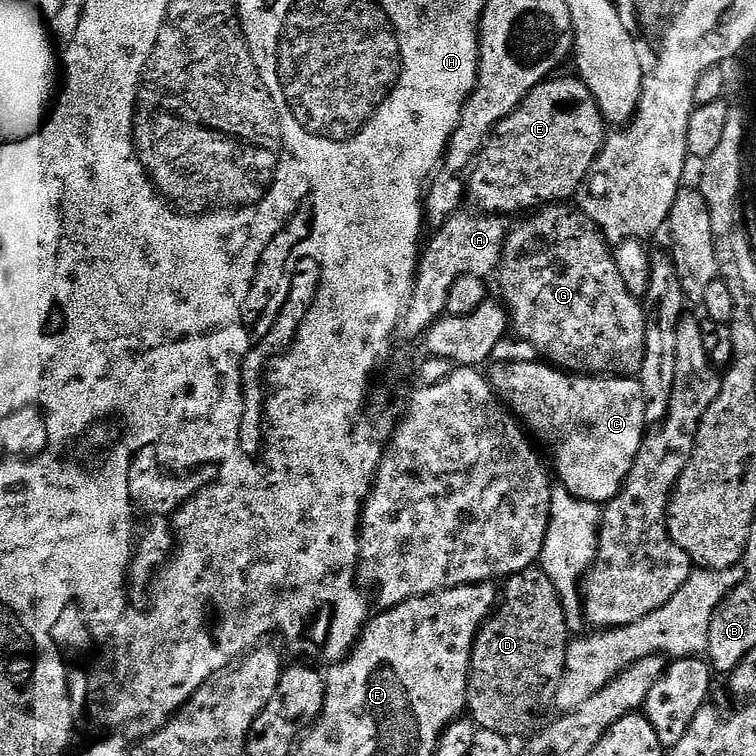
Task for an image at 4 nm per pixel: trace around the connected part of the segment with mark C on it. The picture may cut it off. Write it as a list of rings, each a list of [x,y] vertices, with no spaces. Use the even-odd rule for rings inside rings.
[[[547,362],[536,363],[540,364],[504,364],[501,368],[496,368],[493,372],[490,372],[490,383],[497,397],[503,401],[508,411],[516,417],[517,421],[519,421],[537,441],[540,439],[546,447],[552,448],[552,456],[556,459],[556,472],[560,475],[559,483],[563,488],[566,489],[571,496],[576,496],[580,500],[588,500],[592,504],[603,506],[619,494],[621,488],[624,486],[625,480],[627,480],[630,474],[630,470],[634,466],[636,455],[638,455],[640,449],[644,447],[646,425],[644,422],[644,399],[642,398],[642,386],[640,385],[640,381],[636,378],[605,378],[602,376],[569,374]]]

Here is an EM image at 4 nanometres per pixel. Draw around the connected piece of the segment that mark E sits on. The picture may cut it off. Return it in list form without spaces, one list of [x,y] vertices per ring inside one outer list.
[[[569,74],[564,76],[561,80],[557,78],[549,78],[529,92],[528,97],[514,109],[512,113],[499,124],[488,141],[484,143],[484,149],[479,152],[476,159],[466,176],[466,200],[477,213],[487,214],[490,216],[499,216],[501,218],[509,218],[515,214],[519,208],[528,208],[527,210],[536,210],[541,206],[552,206],[557,202],[568,202],[568,199],[575,197],[579,193],[580,185],[584,183],[585,178],[588,176],[588,171],[594,166],[594,162],[598,158],[598,154],[604,148],[604,141],[606,139],[606,125],[604,123],[604,116],[598,110],[598,106],[594,102],[590,90],[583,82],[575,75]]]

